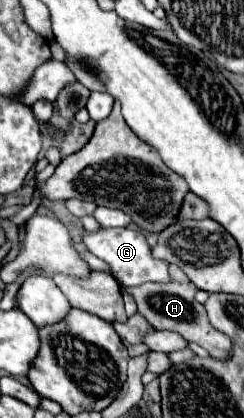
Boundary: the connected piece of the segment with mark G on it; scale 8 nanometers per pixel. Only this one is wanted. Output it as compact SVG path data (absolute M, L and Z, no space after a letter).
M125 227L125 229L99 229L95 233L87 231L83 235L83 243L87 245L87 249L93 255L103 259L111 267L113 277L123 281L125 287L139 287L141 283L169 283L169 279L171 279L169 263L153 259L145 233L139 229Z

